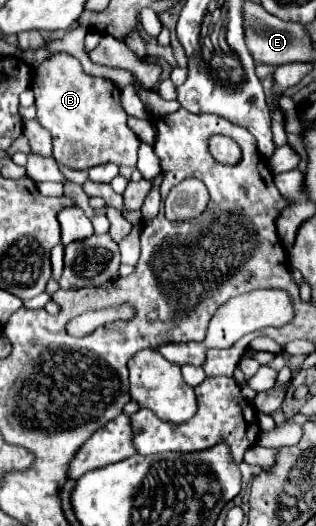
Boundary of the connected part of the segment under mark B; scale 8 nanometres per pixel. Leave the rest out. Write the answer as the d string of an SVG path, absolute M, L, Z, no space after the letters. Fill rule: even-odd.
M60 53L36 69L32 83L36 95L36 121L52 133L54 159L70 169L90 169L104 163L136 167L138 137L128 127L128 113L120 101L120 89L109 79L86 75L80 61Z

